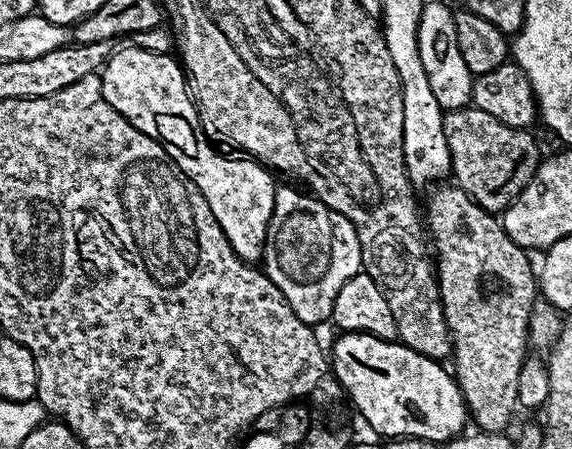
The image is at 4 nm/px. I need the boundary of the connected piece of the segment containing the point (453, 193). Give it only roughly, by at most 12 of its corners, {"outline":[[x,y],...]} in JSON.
{"outline":[[462,188],[427,232],[472,423],[518,409],[539,294],[526,249]]}

